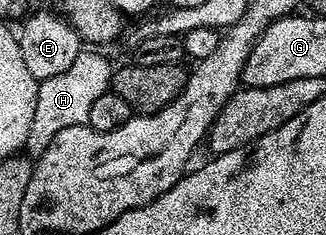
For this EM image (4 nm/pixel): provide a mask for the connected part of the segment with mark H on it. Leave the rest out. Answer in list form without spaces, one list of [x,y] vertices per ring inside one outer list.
[[[80,50],[77,61],[65,69],[65,73],[57,73],[57,77],[49,77],[39,84],[37,93],[37,109],[33,113],[32,136],[50,137],[61,133],[61,129],[82,127],[89,121],[89,113],[97,97],[108,94],[111,86],[113,66],[103,55],[98,55],[98,50]]]

